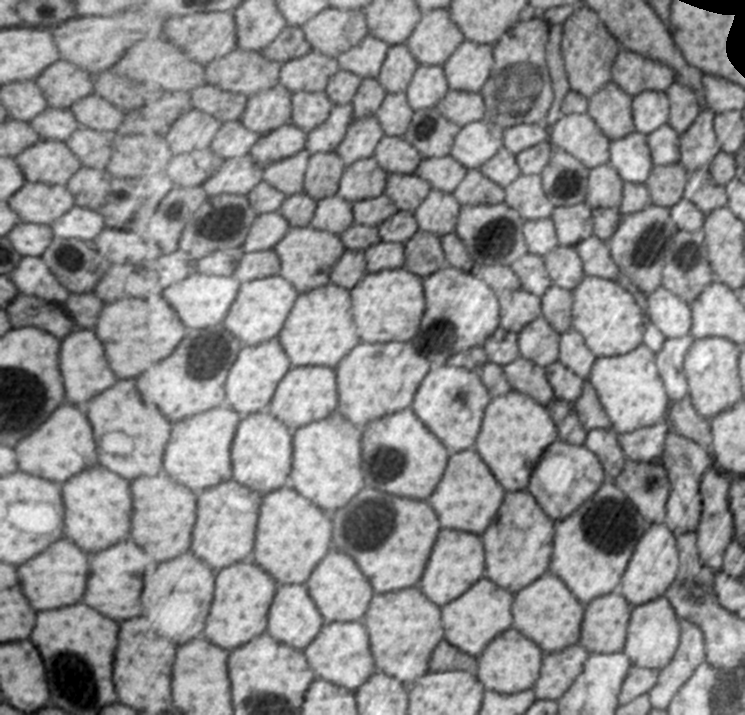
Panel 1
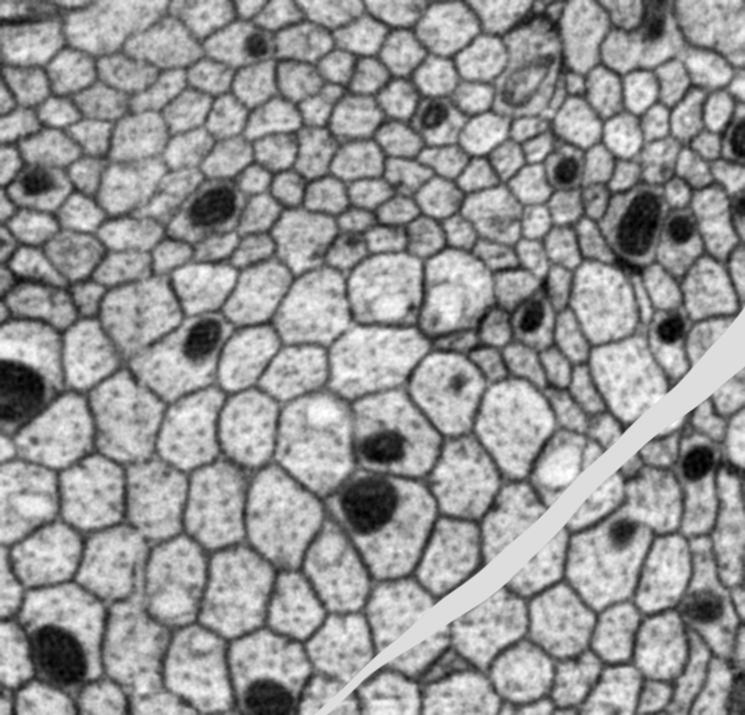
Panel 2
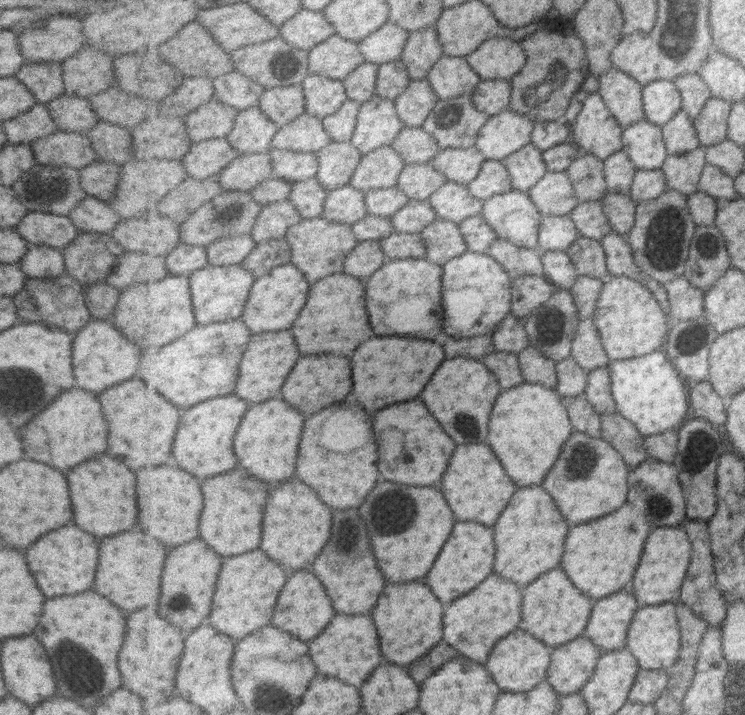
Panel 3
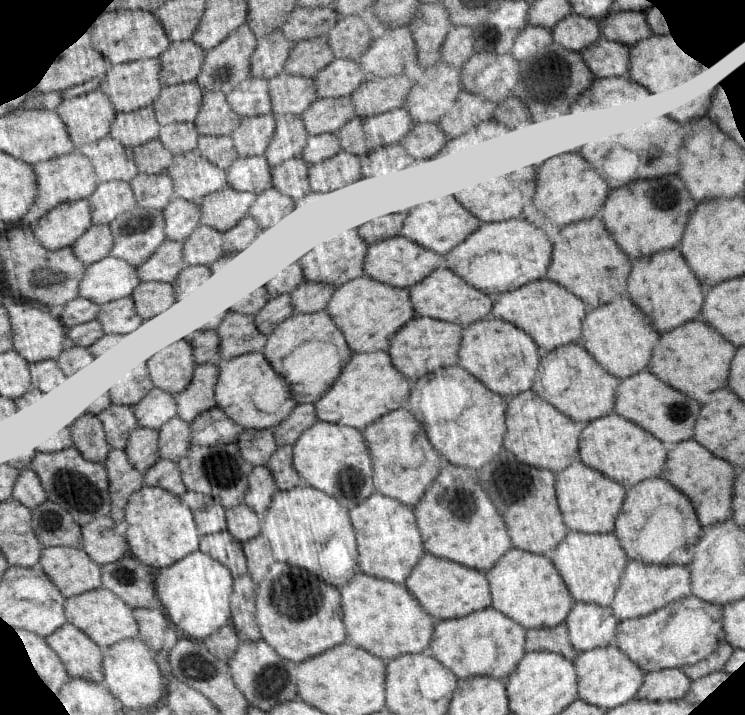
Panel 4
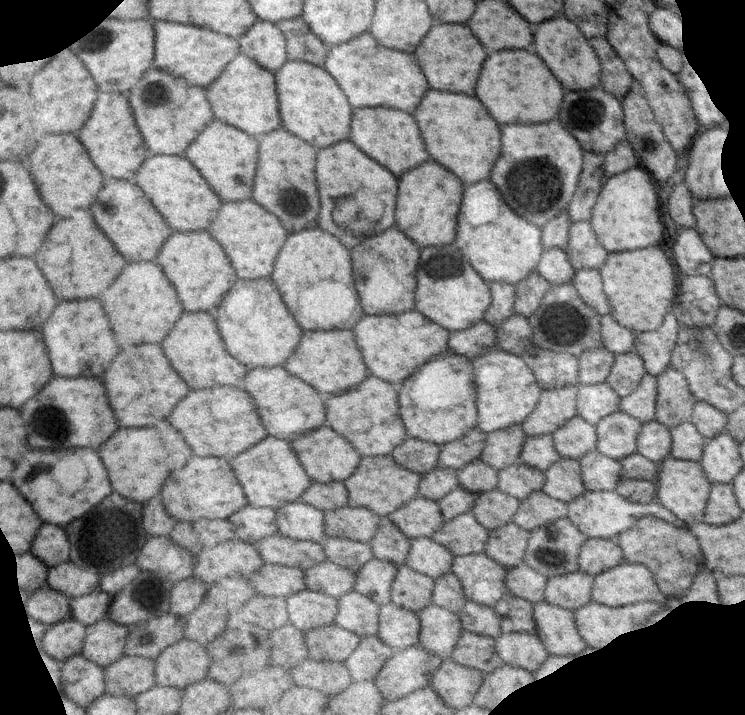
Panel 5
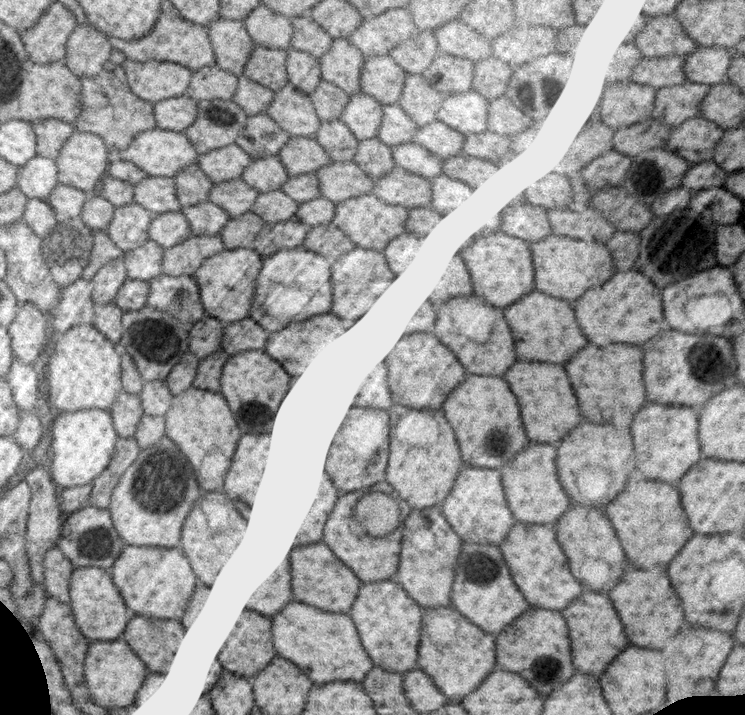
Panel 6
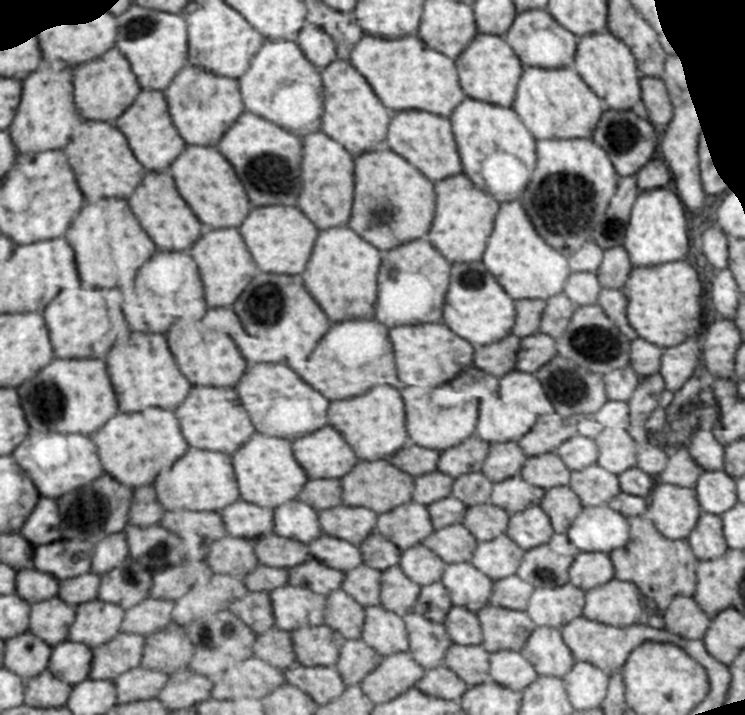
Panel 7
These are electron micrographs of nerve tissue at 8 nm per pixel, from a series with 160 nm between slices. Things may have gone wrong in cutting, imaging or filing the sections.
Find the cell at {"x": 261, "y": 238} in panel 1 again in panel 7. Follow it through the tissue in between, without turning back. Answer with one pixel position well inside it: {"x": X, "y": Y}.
{"x": 356, "y": 524}

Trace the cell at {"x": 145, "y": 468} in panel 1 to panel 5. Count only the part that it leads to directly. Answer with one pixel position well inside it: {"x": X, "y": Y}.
{"x": 143, "y": 386}

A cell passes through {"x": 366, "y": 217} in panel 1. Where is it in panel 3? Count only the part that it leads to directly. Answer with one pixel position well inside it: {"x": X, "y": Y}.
{"x": 382, "y": 202}

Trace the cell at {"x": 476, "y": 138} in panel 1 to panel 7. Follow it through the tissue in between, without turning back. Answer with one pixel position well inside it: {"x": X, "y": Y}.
{"x": 601, "y": 528}

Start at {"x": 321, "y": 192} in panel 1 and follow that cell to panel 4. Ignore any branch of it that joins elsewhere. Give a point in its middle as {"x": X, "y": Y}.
{"x": 251, "y": 175}

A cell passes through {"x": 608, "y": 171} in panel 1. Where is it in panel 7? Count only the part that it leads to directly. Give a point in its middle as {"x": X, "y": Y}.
{"x": 683, "y": 468}

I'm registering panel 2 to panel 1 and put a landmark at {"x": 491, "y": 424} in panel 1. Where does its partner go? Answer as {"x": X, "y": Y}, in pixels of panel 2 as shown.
{"x": 482, "y": 414}

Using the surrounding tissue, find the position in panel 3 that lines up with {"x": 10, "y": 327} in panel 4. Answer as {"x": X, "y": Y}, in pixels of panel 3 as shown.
{"x": 620, "y": 100}

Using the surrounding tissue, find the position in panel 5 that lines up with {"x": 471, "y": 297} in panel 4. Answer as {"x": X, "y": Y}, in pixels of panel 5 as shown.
{"x": 258, "y": 388}

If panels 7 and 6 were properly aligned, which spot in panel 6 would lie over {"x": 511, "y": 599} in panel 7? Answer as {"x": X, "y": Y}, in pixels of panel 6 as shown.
{"x": 247, "y": 92}

